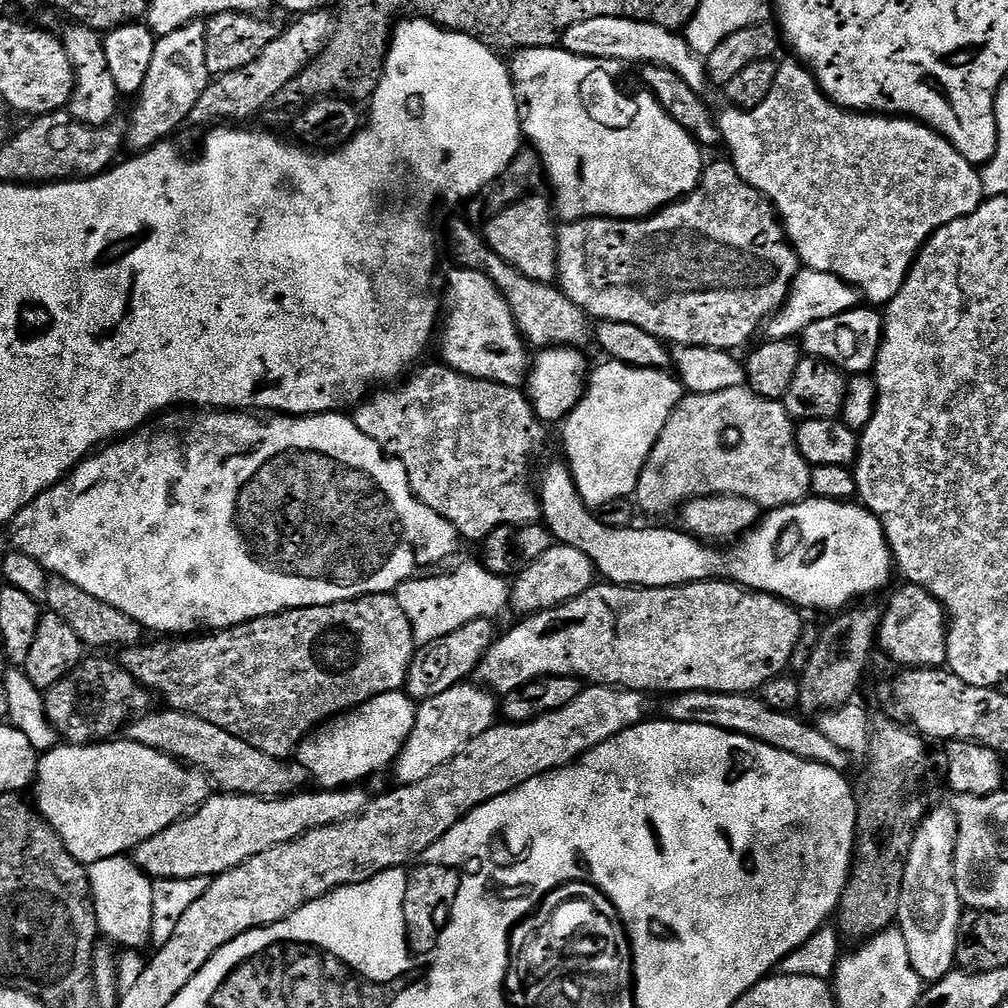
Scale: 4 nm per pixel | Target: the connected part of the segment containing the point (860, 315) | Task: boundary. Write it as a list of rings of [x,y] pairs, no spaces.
[[[857,306],[842,314],[834,314],[834,318],[810,322],[810,326],[806,326],[806,330],[799,337],[798,343],[804,356],[825,360],[845,374],[868,374],[875,369],[883,337],[883,315],[875,307]]]

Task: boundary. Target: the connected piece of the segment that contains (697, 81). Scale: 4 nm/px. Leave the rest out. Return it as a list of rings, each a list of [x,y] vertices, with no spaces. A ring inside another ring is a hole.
[[[595,16],[589,20],[578,22],[565,30],[562,37],[562,46],[570,54],[594,58],[595,60],[614,60],[617,62],[629,60],[630,63],[637,64],[637,66],[646,64],[666,66],[670,70],[674,70],[674,74],[682,74],[682,78],[686,78],[687,84],[689,84],[695,92],[703,93],[705,91],[704,87],[709,87],[710,84],[705,61],[689,46],[687,39],[685,39],[679,31],[663,28],[657,24],[651,24],[650,22],[627,20],[624,16]]]

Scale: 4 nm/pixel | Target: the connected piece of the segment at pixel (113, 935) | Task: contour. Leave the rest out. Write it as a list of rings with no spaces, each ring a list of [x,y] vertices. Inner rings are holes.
[[[127,855],[102,858],[87,865],[92,901],[96,907],[96,926],[112,940],[121,940],[128,948],[140,948],[150,940],[150,914],[154,914],[151,876]]]

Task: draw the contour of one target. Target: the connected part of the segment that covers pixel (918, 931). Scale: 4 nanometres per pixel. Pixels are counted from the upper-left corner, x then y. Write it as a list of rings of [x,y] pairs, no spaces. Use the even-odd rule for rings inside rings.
[[[947,807],[944,808],[936,808],[933,812],[931,809],[916,832],[902,878],[902,898],[898,902],[898,914],[896,915],[902,938],[906,938],[906,954],[910,954],[910,966],[914,966],[920,979],[925,982],[938,981],[957,967],[956,947],[962,915],[960,895],[954,878],[954,850],[956,849],[958,826],[956,825],[956,813]]]

